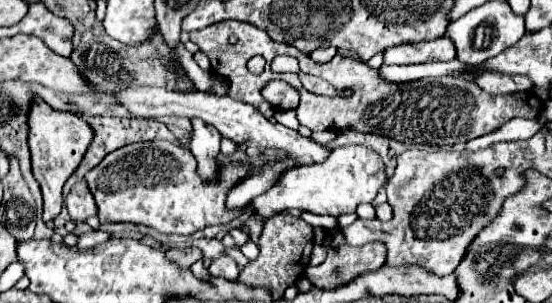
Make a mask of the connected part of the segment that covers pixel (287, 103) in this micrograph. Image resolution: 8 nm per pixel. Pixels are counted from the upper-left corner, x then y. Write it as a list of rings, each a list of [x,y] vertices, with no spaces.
[[[274,80],[270,82],[264,90],[262,96],[276,108],[276,110],[292,110],[298,106],[300,102],[300,94],[296,88],[292,88],[290,84],[282,82],[282,80]]]

